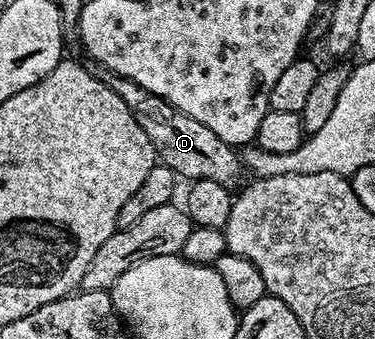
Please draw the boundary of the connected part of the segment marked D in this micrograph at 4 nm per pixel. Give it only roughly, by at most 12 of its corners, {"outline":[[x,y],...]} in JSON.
{"outline":[[108,75],[176,177],[244,183],[242,155],[209,126]]}

